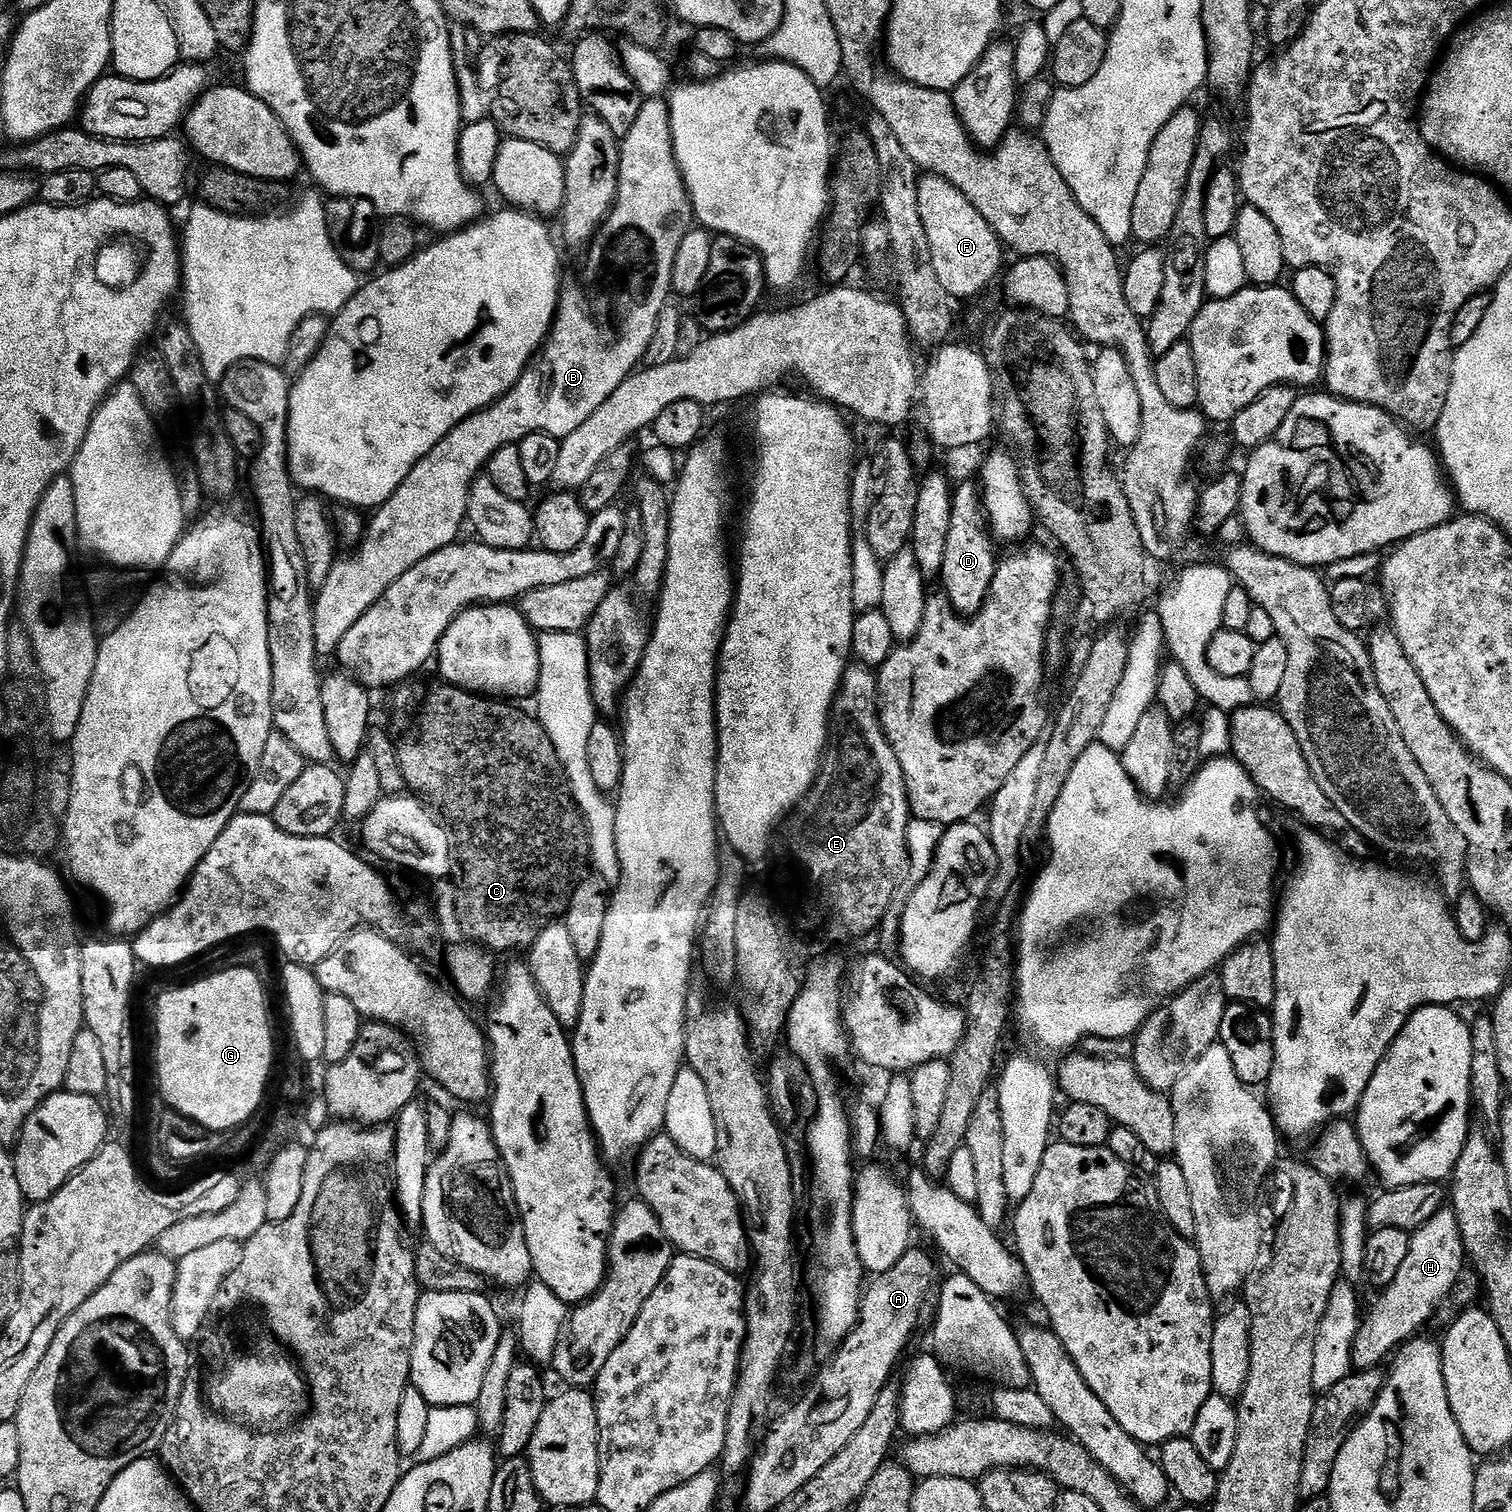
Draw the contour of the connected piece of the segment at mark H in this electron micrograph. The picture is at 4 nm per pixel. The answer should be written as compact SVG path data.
M1451 1207L1441 1208L1438 1214L1434 1214L1434 1218L1430 1218L1430 1222L1426 1222L1426 1226L1422 1226L1418 1231L1411 1233L1411 1237L1410 1250L1402 1262L1402 1267L1398 1269L1394 1282L1390 1282L1390 1286L1379 1293L1380 1301L1373 1306L1372 1313L1369 1316L1367 1313L1366 1319L1361 1323L1360 1331L1352 1346L1353 1369L1363 1370L1381 1367L1385 1363L1383 1360L1388 1355L1389 1359L1401 1345L1413 1339L1419 1333L1416 1331L1439 1310L1440 1303L1451 1294L1452 1287L1460 1280L1460 1271L1463 1270L1464 1264L1466 1268L1462 1234L1458 1230L1456 1213L1452 1211Z

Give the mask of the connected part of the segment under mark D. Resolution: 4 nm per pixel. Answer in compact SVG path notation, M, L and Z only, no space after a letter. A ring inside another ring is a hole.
M976 482L955 485L952 491L950 531L946 537L946 558L942 558L939 583L944 584L943 595L948 597L950 606L959 616L971 618L984 608L998 563L995 546L984 511L981 485Z

